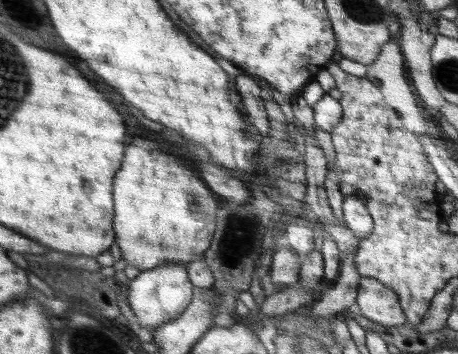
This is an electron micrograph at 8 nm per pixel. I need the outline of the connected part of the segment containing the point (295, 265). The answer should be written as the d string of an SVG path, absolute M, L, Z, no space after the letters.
M276 248L272 259L270 276L272 286L277 292L286 289L288 285L297 283L302 266L302 260L291 248Z

